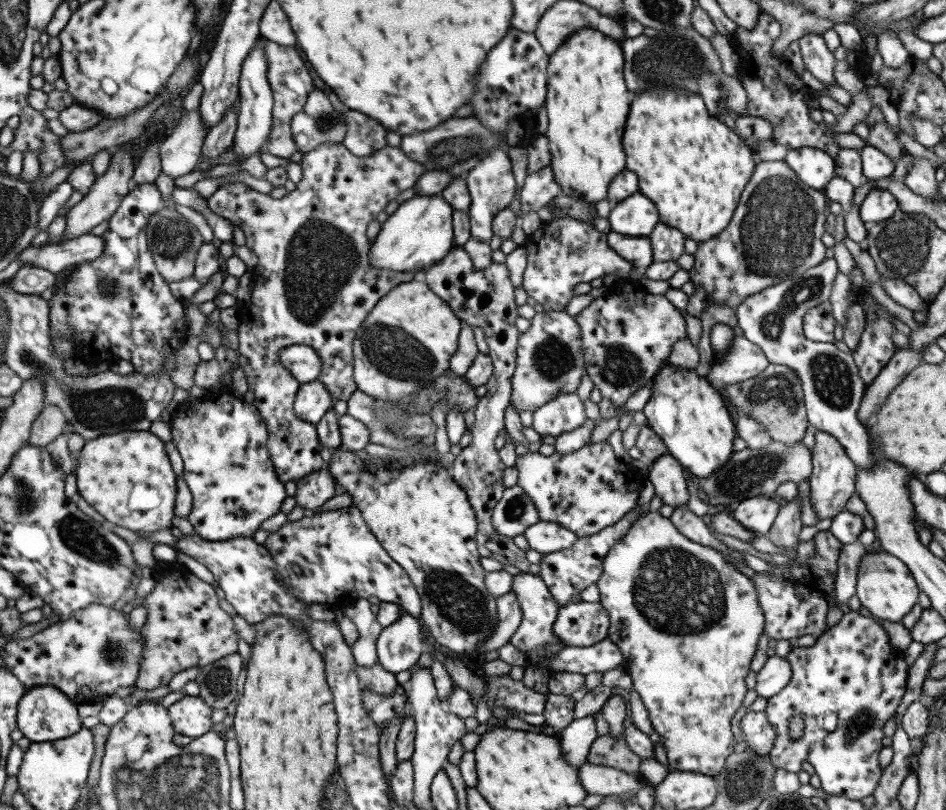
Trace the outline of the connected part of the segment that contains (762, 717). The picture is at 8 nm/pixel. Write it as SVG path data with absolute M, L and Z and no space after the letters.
M748 710L740 722L740 730L744 735L744 741L756 754L768 756L774 748L776 729L768 721L766 712Z

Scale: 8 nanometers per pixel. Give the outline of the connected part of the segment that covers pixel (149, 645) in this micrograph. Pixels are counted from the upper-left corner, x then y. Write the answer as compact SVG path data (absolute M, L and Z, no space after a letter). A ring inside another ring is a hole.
M177 565L166 570L165 574L169 581L156 582L151 593L135 602L135 606L144 605L148 609L146 622L141 628L146 638L143 661L135 683L135 687L142 690L166 686L182 670L188 670L191 666L203 667L238 653L238 634L234 630L233 618L218 605L216 589L209 582L200 580L188 570L188 566Z

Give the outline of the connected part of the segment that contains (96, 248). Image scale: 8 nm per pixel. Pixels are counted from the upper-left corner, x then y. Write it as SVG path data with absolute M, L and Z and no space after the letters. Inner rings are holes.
M87 233L53 245L28 247L18 256L18 261L22 267L38 266L59 276L66 266L100 258L104 247L104 239Z

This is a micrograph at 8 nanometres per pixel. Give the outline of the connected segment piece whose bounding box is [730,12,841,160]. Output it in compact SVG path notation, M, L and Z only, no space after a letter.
M761 12L759 16L758 24L752 30L737 26L730 37L731 42L734 44L737 53L740 55L741 65L738 70L739 79L744 85L746 92L748 93L748 108L745 116L761 116L766 118L772 123L774 127L774 133L772 139L778 141L782 146L787 149L795 149L802 147L819 148L824 152L827 152L834 160L836 155L840 151L840 147L835 143L834 132L828 129L824 121L815 122L810 118L810 107L807 105L807 98L812 95L812 92L806 84L803 83L802 78L798 75L794 75L788 68L788 63L785 60L784 55L776 54L773 51L773 42L780 36L781 24L770 14Z

